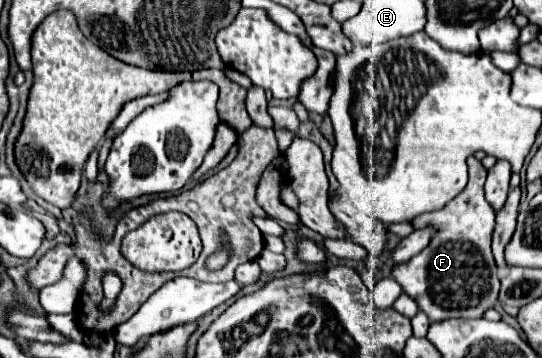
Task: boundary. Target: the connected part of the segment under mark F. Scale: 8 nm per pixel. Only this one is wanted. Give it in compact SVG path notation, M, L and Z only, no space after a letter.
M468 157L468 173L468 185L460 195L448 201L442 209L422 213L410 221L414 229L432 227L434 235L426 249L408 263L392 269L392 275L402 285L404 293L418 303L430 321L442 321L448 317L482 317L488 307L494 307L496 291L500 289L496 263L490 251L494 209L484 197L486 169L476 157Z

